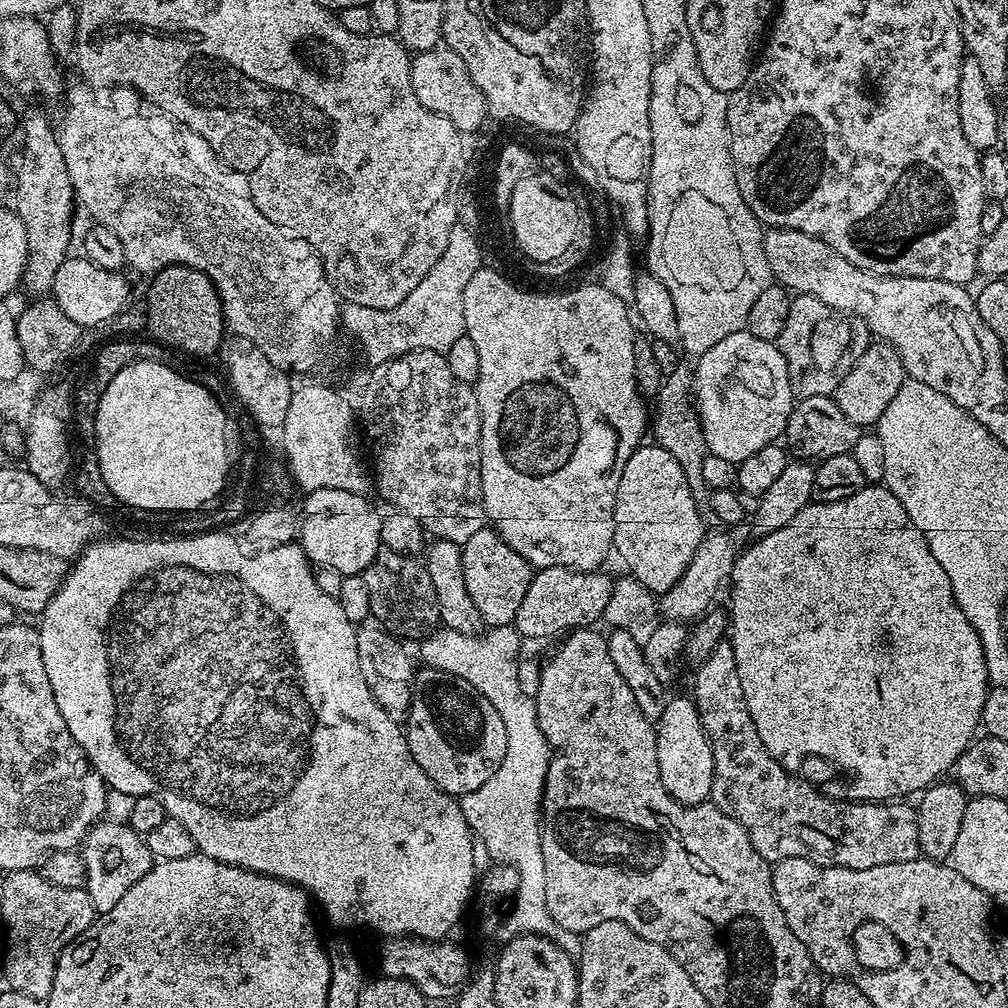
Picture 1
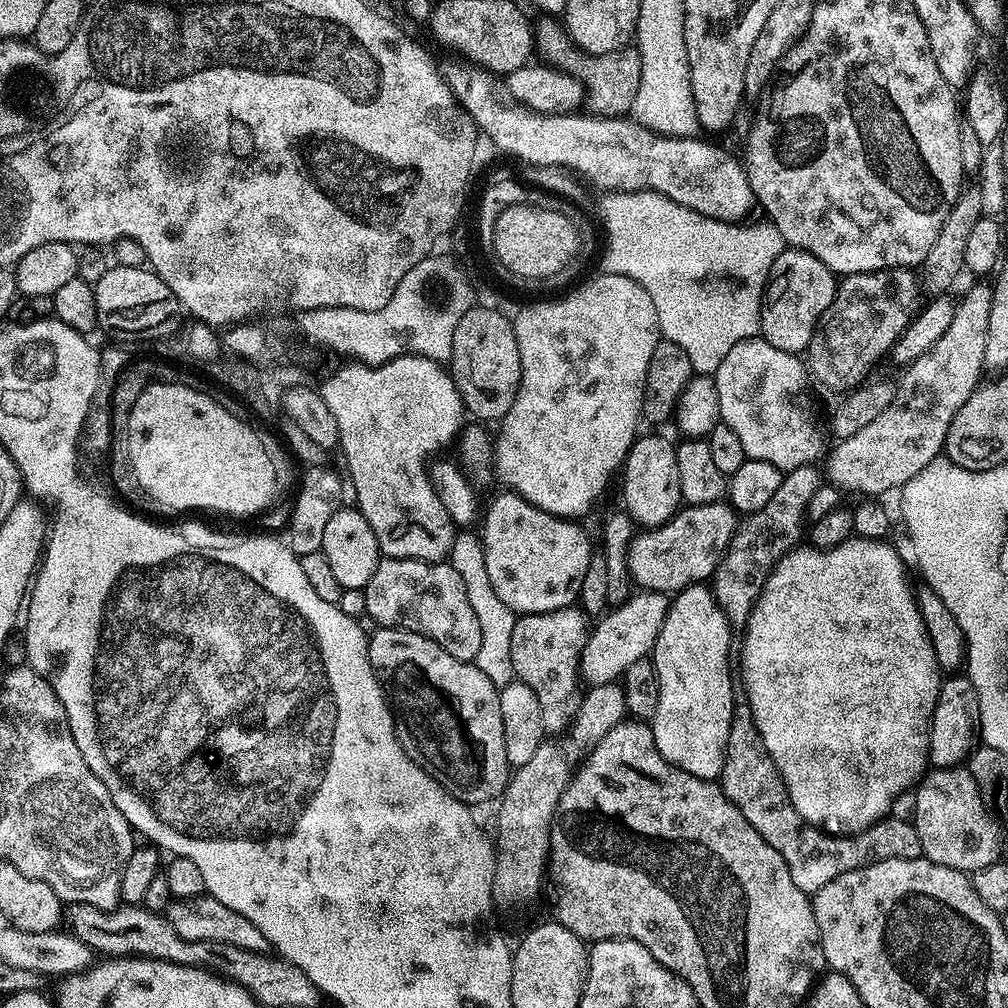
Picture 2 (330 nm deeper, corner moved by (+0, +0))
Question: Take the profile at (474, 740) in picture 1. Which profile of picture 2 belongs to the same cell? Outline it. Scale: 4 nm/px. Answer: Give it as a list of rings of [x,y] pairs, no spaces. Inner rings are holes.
[[[377,627],[368,636],[368,657],[378,682],[384,685],[392,721],[396,724],[396,737],[408,757],[463,804],[477,806],[487,800],[495,801],[503,793],[510,775],[506,734],[502,730],[500,689],[496,684],[478,670],[475,662],[454,658],[454,654],[446,654],[438,642],[401,628]]]

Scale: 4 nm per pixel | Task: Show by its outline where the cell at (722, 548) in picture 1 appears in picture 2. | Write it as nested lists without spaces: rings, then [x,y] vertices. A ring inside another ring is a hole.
[[[640,590],[630,595],[624,605],[605,611],[589,631],[588,641],[580,655],[583,679],[589,685],[619,681],[627,668],[651,653],[658,630],[662,630],[662,622],[666,622],[669,607],[670,600],[665,593]]]

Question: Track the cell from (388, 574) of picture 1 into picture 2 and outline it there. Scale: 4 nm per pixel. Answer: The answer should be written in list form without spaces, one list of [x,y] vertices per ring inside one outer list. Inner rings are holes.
[[[397,556],[382,558],[363,590],[366,613],[377,626],[417,632],[438,642],[446,654],[475,661],[478,646],[482,644],[482,629],[470,606],[470,598],[466,598],[466,582],[462,582],[451,562],[407,560]]]

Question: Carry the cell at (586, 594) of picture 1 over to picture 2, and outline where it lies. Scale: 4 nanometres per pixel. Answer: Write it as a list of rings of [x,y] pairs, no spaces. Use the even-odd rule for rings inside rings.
[[[727,502],[681,507],[659,528],[640,530],[633,535],[627,559],[631,583],[645,592],[675,594],[692,584],[711,581],[737,527],[737,513]]]

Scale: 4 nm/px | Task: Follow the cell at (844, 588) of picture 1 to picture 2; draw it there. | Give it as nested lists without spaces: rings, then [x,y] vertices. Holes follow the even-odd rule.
[[[853,535],[851,540],[833,548],[797,546],[772,565],[763,591],[749,613],[744,628],[744,653],[740,656],[740,672],[744,675],[746,703],[750,706],[754,726],[770,754],[778,774],[790,794],[790,802],[806,823],[830,836],[854,836],[872,824],[885,819],[892,803],[904,791],[915,789],[929,767],[928,743],[934,706],[938,702],[942,673],[934,658],[934,646],[926,634],[922,614],[916,605],[913,585],[908,585],[904,560],[888,545],[887,539]]]

